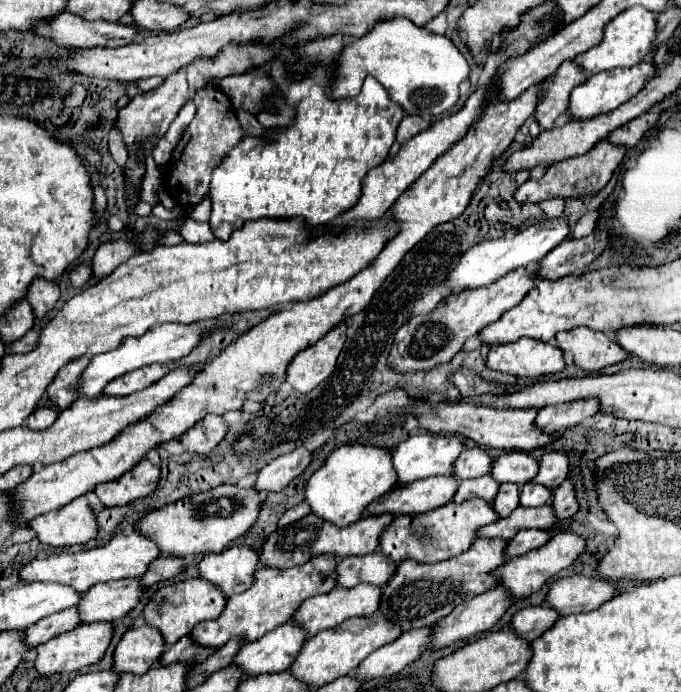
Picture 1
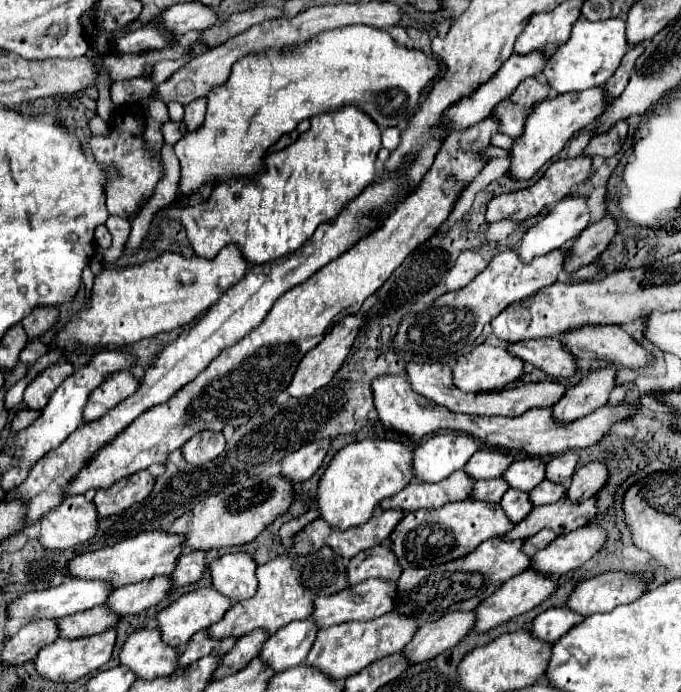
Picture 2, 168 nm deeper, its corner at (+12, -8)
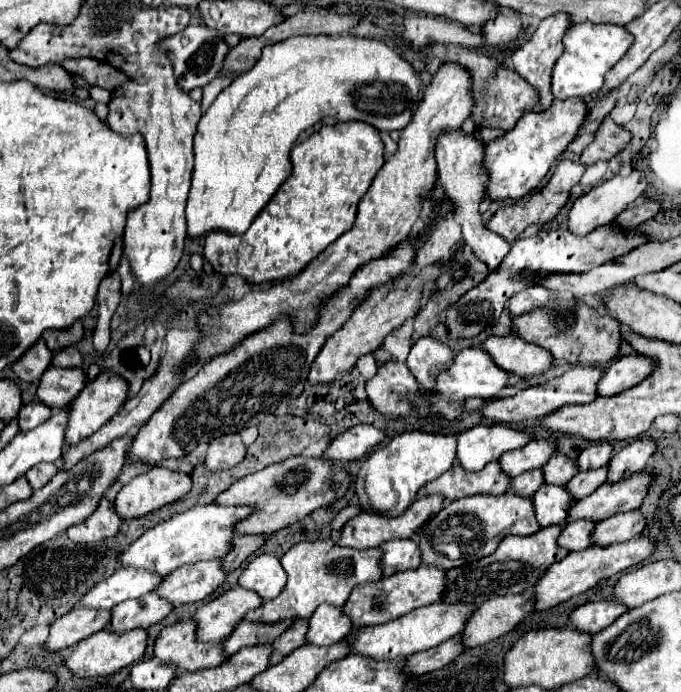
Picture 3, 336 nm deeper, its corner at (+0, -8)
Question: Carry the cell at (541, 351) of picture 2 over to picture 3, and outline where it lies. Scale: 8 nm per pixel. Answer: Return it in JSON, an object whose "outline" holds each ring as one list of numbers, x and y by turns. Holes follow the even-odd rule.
{"outline":[[514,328,511,334,506,337,488,337,482,345,498,367,504,367,508,373,518,377,540,375,554,367,554,357,546,349,520,339]]}

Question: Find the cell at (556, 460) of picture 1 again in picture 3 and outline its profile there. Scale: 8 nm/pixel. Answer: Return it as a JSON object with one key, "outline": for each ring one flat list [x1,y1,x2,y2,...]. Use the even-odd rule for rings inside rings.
{"outline":[[594,443,578,455,576,465,580,471,590,471,590,469,604,467,610,457,612,457,612,445,610,443]]}

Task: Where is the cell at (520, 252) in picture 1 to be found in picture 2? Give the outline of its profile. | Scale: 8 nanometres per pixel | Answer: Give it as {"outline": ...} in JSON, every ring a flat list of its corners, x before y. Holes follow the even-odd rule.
{"outline":[[566,197,562,199,540,223,528,229,518,247,518,255,524,263,534,257,546,255,554,249,562,249,572,243,590,225,588,197]]}

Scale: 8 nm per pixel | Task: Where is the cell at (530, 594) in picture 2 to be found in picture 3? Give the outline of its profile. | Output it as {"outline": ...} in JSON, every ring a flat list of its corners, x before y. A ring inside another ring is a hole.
{"outline":[[634,537,626,543,616,543,616,545,610,545,610,547,588,547,588,549,582,549,582,551,576,551,576,553,568,553,562,561,558,563,552,563,546,573,536,581,534,589,532,589,532,599,536,599,534,603,534,609,536,611,546,611,574,595,580,595,584,591,588,591,590,587,594,587,600,579,606,579,606,577,612,577,632,565,638,565,642,563,644,559,650,557,654,545,650,539,646,537]]}

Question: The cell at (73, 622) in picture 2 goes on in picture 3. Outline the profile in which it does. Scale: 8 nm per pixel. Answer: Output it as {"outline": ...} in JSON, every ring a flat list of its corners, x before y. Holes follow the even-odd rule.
{"outline":[[146,593,138,599,128,599,112,607,106,629,112,633,124,633,130,629,148,629,150,625,162,621,172,611,172,605,164,599,158,599,156,593]]}

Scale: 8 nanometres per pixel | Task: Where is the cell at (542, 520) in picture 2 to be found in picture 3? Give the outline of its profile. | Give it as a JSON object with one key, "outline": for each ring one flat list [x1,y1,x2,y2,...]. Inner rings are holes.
{"outline":[[636,473,620,483,604,483,588,497,574,501,570,505,566,523,578,521,578,519,598,523,600,519,634,511,640,507,650,481,652,481,650,473]]}

